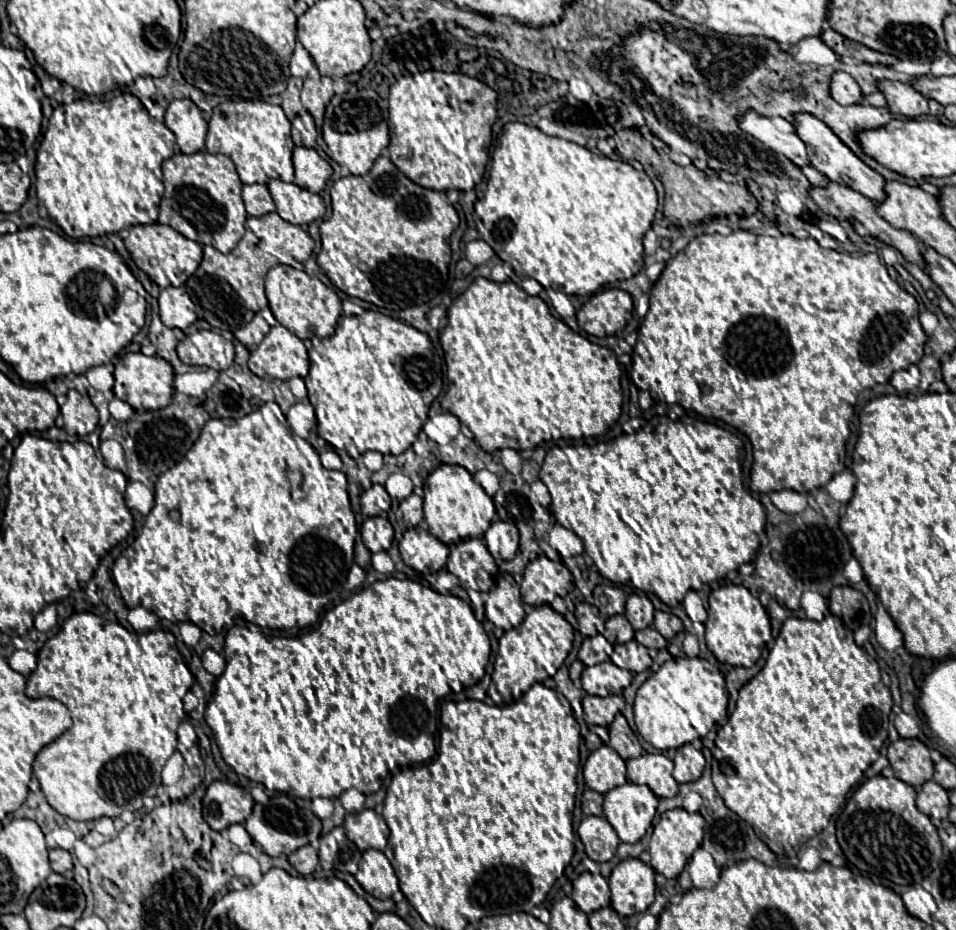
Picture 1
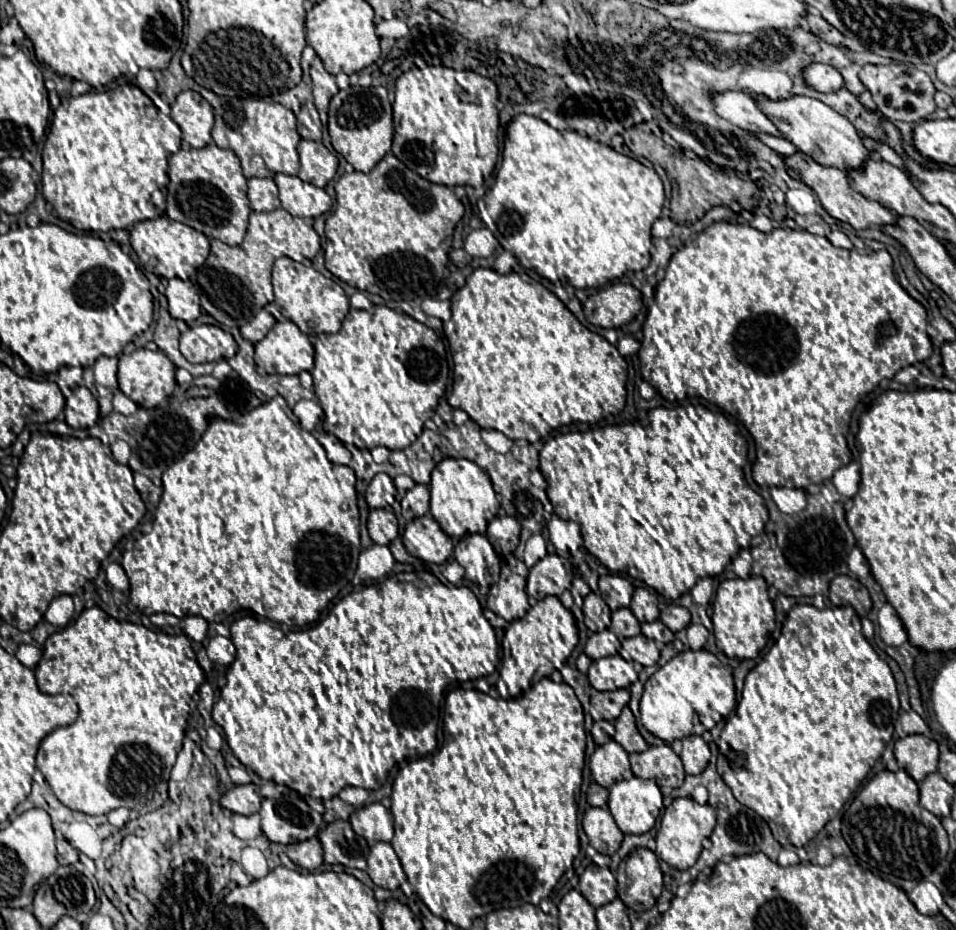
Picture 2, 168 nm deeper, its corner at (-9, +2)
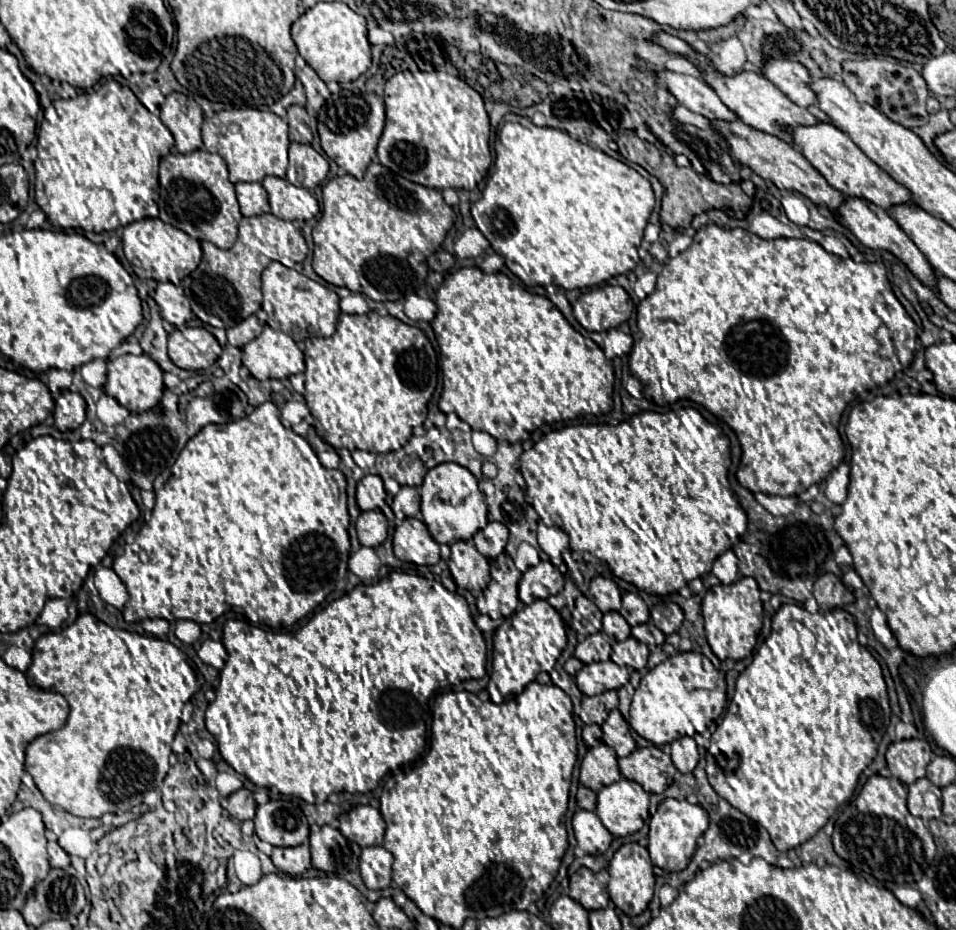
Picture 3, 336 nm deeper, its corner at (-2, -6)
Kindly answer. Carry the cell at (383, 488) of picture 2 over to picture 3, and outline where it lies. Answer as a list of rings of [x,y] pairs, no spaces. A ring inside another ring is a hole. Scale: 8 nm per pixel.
[[[365,475],[357,483],[357,505],[361,511],[381,508],[386,504],[386,497],[383,481],[377,475]]]

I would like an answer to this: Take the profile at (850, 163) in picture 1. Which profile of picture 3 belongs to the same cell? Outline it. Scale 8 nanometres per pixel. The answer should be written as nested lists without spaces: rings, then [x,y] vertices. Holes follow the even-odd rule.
[[[665,31],[655,33],[651,41],[657,43],[657,45],[661,45],[663,49],[667,49],[669,53],[675,53],[675,55],[681,55],[681,57],[689,59],[689,61],[703,73],[707,85],[719,95],[719,99],[721,99],[743,123],[747,123],[747,125],[751,125],[751,127],[755,127],[755,129],[759,129],[759,131],[777,135],[777,137],[781,137],[783,141],[791,143],[791,137],[787,137],[787,133],[783,133],[783,125],[815,125],[815,121],[817,121],[807,109],[795,105],[791,99],[787,99],[787,95],[783,95],[775,85],[771,85],[771,81],[767,81],[767,77],[763,77],[763,75],[759,75],[759,73],[741,71],[741,73],[731,75],[731,77],[729,77],[729,75],[723,75],[723,73],[711,63],[709,57],[705,57],[705,55],[699,53],[699,51],[695,51],[695,49],[693,49],[689,43],[685,43],[683,39],[675,37],[675,35],[669,35],[669,33],[665,33]]]

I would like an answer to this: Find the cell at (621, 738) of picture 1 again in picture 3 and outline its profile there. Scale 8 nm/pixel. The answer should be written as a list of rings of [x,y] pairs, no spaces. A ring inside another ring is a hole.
[[[613,709],[609,713],[609,719],[601,725],[603,729],[603,741],[615,749],[617,757],[625,757],[629,753],[633,753],[637,749],[633,737],[631,737],[631,729],[629,723],[623,719],[623,715],[619,713],[619,709]]]

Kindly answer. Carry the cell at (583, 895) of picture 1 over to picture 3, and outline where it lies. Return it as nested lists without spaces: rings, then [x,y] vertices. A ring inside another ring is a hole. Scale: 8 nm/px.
[[[581,867],[571,875],[569,879],[569,897],[579,901],[587,911],[593,909],[603,909],[610,902],[609,893],[607,893],[607,870],[594,873],[587,867]]]

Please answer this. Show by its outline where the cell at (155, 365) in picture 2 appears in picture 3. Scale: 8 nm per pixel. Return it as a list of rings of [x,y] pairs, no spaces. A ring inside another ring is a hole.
[[[145,353],[143,355],[111,357],[111,359],[107,359],[107,381],[105,381],[103,389],[105,389],[105,393],[109,397],[115,397],[131,413],[149,411],[161,401],[161,395],[163,395],[163,389],[165,389],[165,385],[163,385],[163,371]]]

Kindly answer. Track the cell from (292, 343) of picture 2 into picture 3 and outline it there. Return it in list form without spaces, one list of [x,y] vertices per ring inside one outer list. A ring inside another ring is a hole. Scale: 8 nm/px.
[[[269,325],[243,347],[243,365],[259,381],[283,379],[305,371],[303,353],[297,343],[287,333]]]

